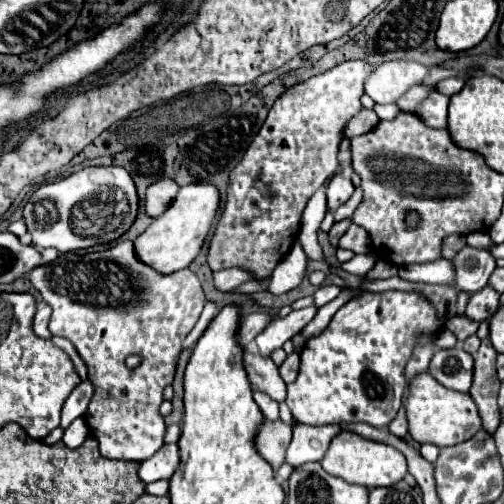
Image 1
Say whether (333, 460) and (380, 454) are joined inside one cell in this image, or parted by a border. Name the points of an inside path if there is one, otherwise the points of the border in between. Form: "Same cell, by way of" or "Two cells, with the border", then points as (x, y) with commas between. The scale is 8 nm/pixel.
Same cell, by way of (350, 452), (372, 452)

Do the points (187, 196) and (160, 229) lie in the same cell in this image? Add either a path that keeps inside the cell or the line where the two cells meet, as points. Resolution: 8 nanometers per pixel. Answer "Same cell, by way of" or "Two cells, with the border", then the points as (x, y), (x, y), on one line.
Same cell, by way of (178, 219)

